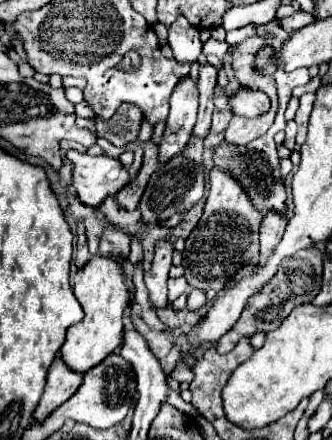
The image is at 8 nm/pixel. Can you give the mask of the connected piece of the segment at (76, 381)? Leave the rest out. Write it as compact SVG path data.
M56 357L56 361L50 365L48 383L46 383L44 395L34 411L34 419L36 421L46 419L54 409L58 409L64 401L68 401L82 385L82 377L84 375L70 369L62 357Z

